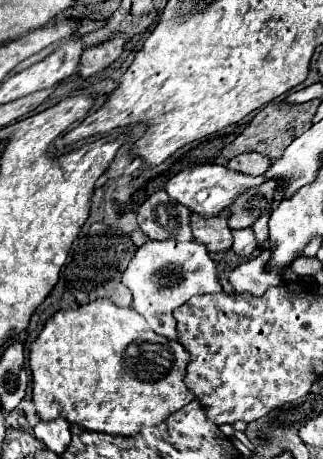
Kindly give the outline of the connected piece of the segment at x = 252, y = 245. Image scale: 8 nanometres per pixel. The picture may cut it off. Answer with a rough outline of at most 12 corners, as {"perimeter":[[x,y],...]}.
{"perimeter":[[251,229],[233,231],[233,251],[251,257],[257,241]]}

